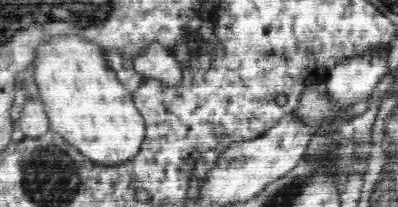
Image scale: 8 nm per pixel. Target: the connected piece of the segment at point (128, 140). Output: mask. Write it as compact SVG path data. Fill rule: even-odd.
M65 35L43 43L37 49L33 64L34 82L38 87L38 99L43 102L50 130L67 139L84 157L103 166L117 166L130 162L138 155L146 139L146 124L136 109L133 93L119 80L116 71L107 60L106 51L99 45L76 35Z

